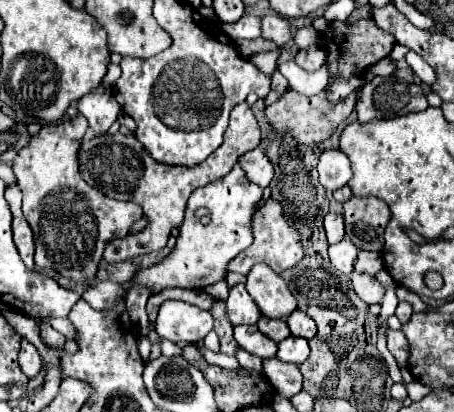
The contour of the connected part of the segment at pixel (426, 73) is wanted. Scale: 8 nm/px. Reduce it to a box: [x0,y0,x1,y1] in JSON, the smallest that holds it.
[406,50,436,84]

